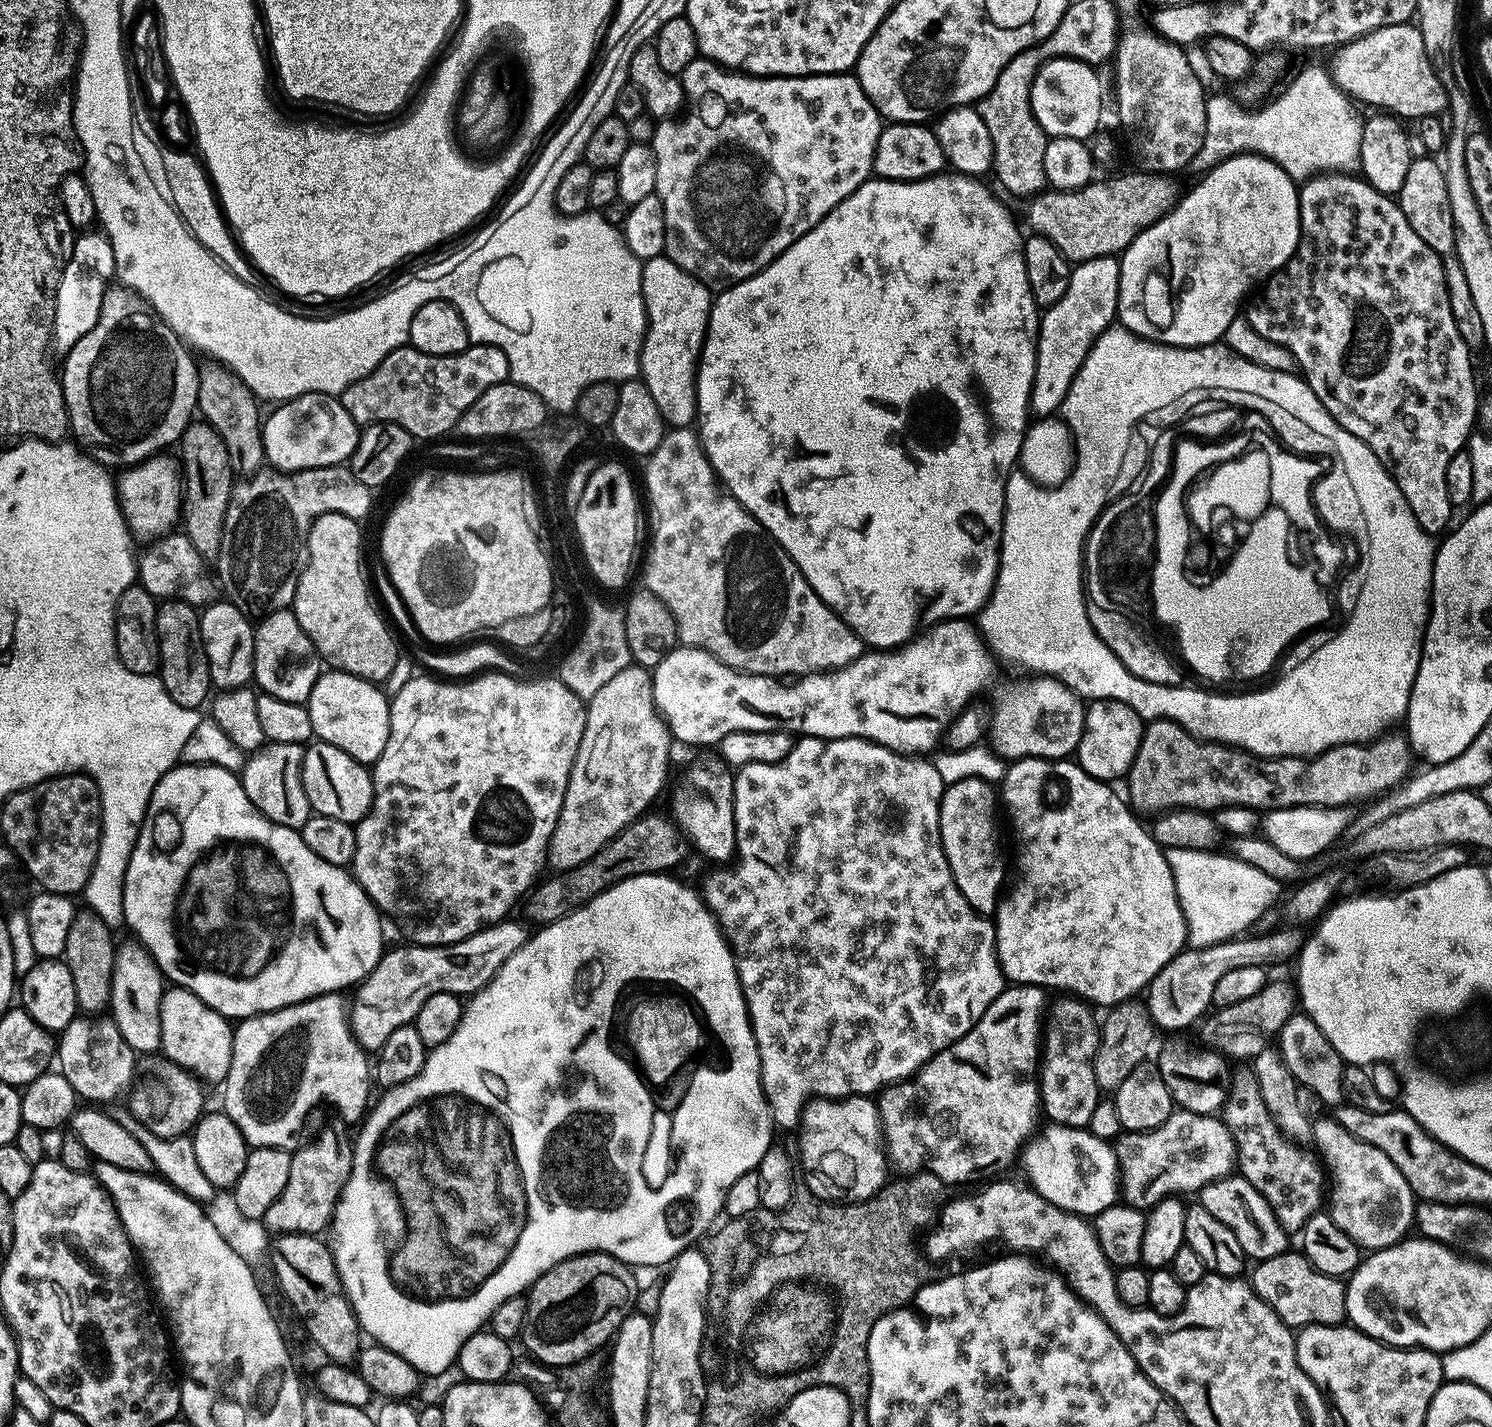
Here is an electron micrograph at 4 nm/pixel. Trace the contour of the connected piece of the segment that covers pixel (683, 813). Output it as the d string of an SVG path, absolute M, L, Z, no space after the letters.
M723 762L700 764L688 772L688 780L694 791L700 795L700 801L693 808L680 808L674 813L674 819L689 845L696 848L716 866L724 864L736 855L736 823L734 822L734 783L733 769Z

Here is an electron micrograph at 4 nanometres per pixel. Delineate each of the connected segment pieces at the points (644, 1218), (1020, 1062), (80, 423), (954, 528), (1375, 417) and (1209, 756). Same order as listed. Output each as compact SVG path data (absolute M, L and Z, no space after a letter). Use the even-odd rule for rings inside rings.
M651 872L634 878L626 878L614 886L610 886L602 894L598 894L590 902L583 904L582 907L569 912L561 920L543 925L536 930L540 932L533 931L527 942L514 954L510 954L510 958L506 958L506 962L498 970L498 974L494 974L492 981L485 988L472 993L470 999L464 1004L464 1017L458 1022L458 1030L454 1030L454 1034L446 1042L442 1042L425 1055L424 1069L406 1083L387 1089L383 1093L384 1097L377 1104L375 1101L371 1105L370 1111L362 1121L362 1127L359 1129L359 1131L361 1130L360 1137L355 1137L354 1140L350 1178L341 1192L340 1201L336 1204L336 1210L332 1215L330 1225L332 1257L336 1263L344 1292L352 1304L356 1321L359 1322L361 1329L367 1335L369 1332L375 1343L381 1344L383 1348L394 1350L394 1354L406 1358L406 1362L410 1362L410 1366L414 1366L416 1371L425 1377L442 1374L448 1368L453 1367L456 1364L456 1356L460 1353L462 1342L466 1342L466 1338L481 1331L489 1323L494 1310L502 1302L527 1293L533 1282L542 1274L546 1274L546 1270L558 1266L558 1262L569 1260L571 1256L581 1256L584 1252L604 1252L629 1266L641 1264L644 1268L656 1268L659 1264L671 1265L679 1252L693 1247L713 1227L712 1219L716 1215L718 1217L721 1215L724 1207L724 1195L728 1193L728 1188L734 1186L734 1182L738 1178L742 1178L742 1174L757 1171L763 1155L766 1154L768 1148L773 1147L772 1111L768 1109L768 1100L764 1097L764 1087L760 1081L758 1046L752 1034L752 1023L748 1020L748 1007L744 1001L744 991L738 978L732 947L724 939L720 925L717 924L716 917L705 904L703 895L697 889L695 892L690 885L675 880L674 877L675 875L672 874ZM652 1108L668 1108L668 1112L672 1112L672 1116L680 1116L680 1120L672 1120L672 1124L648 1124L648 1120L652 1120ZM652 1144L656 1144L656 1148L660 1148L660 1144L668 1144L668 1148L676 1148L676 1152L668 1152L668 1148L664 1148L664 1152L660 1152L660 1156L664 1156L664 1160L668 1160L668 1156L672 1156L672 1160L676 1160L676 1172L672 1172L672 1176L668 1176L668 1184L664 1184L664 1188L660 1188L660 1192L652 1192L652 1188L648 1188L648 1184L644 1184L644 1176L640 1176L640 1156L648 1156L648 1152L652 1152Z
M1017 984L1005 987L1004 992L990 1002L975 1027L984 1047L984 1064L956 1064L956 1052L966 1046L964 1040L956 1040L934 1054L915 1076L890 1084L879 1093L880 1126L886 1155L895 1167L897 1164L901 1168L901 1173L933 1172L945 1185L952 1186L968 1184L971 1180L987 1181L997 1174L1007 1173L1004 1171L1015 1160L1017 1163L1025 1145L1033 1139L1032 1127L1042 1120L1038 1073L1042 1067L1042 1025L1046 1020L1044 996L1043 988Z
M123 286L109 287L105 292L102 300L102 310L98 314L98 322L94 326L94 330L90 330L90 334L82 334L82 338L78 338L78 342L74 342L72 348L67 349L64 360L64 372L59 373L60 385L64 390L64 401L68 410L68 427L70 436L78 445L81 452L85 454L92 462L97 465L103 465L108 470L127 470L137 464L141 464L144 460L150 460L153 456L163 453L163 448L179 445L180 435L193 423L194 417L197 415L198 409L198 382L200 381L200 368L196 364L197 357L193 355L187 344L180 337L174 334L174 330L170 330L170 326L166 326L164 321L157 318L150 311L144 299L137 295L136 292L129 291Z
M937 174L928 176L924 180L882 180L869 178L864 181L850 198L838 202L814 230L802 234L798 242L794 242L770 266L766 266L758 274L754 274L745 280L739 280L736 284L729 284L723 290L715 293L708 329L704 335L704 349L700 352L700 363L696 370L696 410L698 413L698 435L704 453L712 463L712 468L723 487L738 501L739 504L755 520L760 523L764 531L779 544L786 554L802 570L806 582L830 606L830 610L837 612L858 634L858 638L872 650L895 650L908 643L917 635L921 627L920 616L925 620L925 625L939 624L942 620L959 620L968 618L979 613L988 601L988 596L996 584L996 572L1000 569L1000 539L1002 538L1002 526L1004 525L1004 495L1006 494L1006 482L1008 476L1017 467L1020 458L1020 447L1023 444L1024 433L1029 427L1030 401L1032 399L1032 383L1034 382L1034 366L1036 365L1036 338L1040 334L1041 313L1036 307L1030 282L1026 278L1026 262L1024 261L1025 237L1020 236L1008 208L987 188L980 184L979 179L963 174Z
M1332 170L1327 174L1317 174L1301 183L1300 193L1300 241L1294 254L1282 268L1269 276L1263 285L1264 293L1257 304L1249 303L1246 308L1248 323L1262 338L1286 347L1292 352L1295 367L1302 373L1304 380L1318 394L1322 406L1330 410L1330 414L1354 438L1362 438L1374 454L1386 466L1386 470L1398 482L1398 490L1410 502L1410 510L1414 510L1414 518L1418 518L1418 526L1426 530L1429 536L1436 538L1453 523L1454 509L1450 502L1450 494L1446 494L1446 466L1450 466L1450 458L1454 454L1465 451L1470 435L1474 432L1472 423L1476 420L1476 380L1472 377L1472 356L1470 346L1458 334L1458 326L1454 326L1454 310L1450 310L1450 294L1444 277L1444 261L1418 234L1414 234L1414 226L1402 214L1399 203L1393 197L1374 190L1368 181L1356 174L1345 174L1340 170Z
M1150 720L1144 725L1144 733L1142 734L1142 742L1138 746L1138 754L1134 754L1134 762L1130 766L1126 777L1128 783L1127 799L1130 801L1131 807L1137 813L1152 812L1151 814L1167 810L1170 808L1199 808L1201 810L1215 810L1218 808L1229 808L1231 804L1237 804L1243 808L1255 808L1257 810L1271 810L1274 808L1293 808L1294 806L1306 806L1309 804L1311 808L1341 808L1351 806L1350 804L1359 805L1361 802L1371 802L1378 796L1384 795L1386 792L1392 791L1396 785L1403 780L1408 779L1412 760L1414 761L1414 753L1412 745L1408 743L1407 735L1388 736L1390 734L1381 734L1375 740L1370 740L1362 744L1339 744L1337 748L1327 748L1318 756L1305 758L1303 756L1253 756L1250 752L1245 752L1242 748L1234 748L1231 744L1218 744L1215 740L1200 740L1197 736L1191 736L1189 732L1180 724L1175 724L1173 720Z

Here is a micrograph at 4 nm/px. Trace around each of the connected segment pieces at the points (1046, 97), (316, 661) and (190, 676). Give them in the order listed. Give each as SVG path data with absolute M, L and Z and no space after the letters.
M1046 60L1038 70L1030 90L1030 106L1038 126L1049 138L1065 136L1087 141L1100 127L1100 111L1104 108L1104 88L1091 64L1080 60Z
M288 608L263 617L255 625L254 638L254 684L265 696L282 698L282 702L298 702L307 705L310 690L318 682L322 671L320 655L316 653L314 642L298 626L298 618Z
M165 600L156 609L157 642L160 647L160 665L158 675L166 686L166 694L178 702L183 708L201 707L200 703L209 699L213 691L212 679L210 678L210 666L206 658L206 650L202 646L202 634L200 633L200 612L185 600Z

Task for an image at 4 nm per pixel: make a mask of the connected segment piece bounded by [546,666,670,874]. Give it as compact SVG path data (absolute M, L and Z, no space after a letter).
M629 666L615 674L606 686L602 686L586 704L586 730L582 730L582 746L570 770L570 782L566 786L566 798L554 834L548 843L547 867L553 873L569 872L586 862L606 842L610 842L628 824L653 807L656 795L664 788L668 776L668 744L670 733L656 711L652 698L652 677L649 669Z

